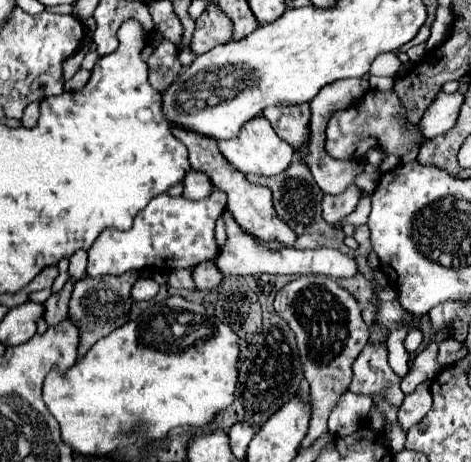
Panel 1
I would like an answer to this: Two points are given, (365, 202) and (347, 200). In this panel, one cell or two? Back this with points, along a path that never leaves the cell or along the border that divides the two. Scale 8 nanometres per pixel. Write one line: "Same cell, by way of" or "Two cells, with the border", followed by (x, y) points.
Two cells, with the border (334, 226), (335, 224), (342, 222), (348, 215), (354, 212), (361, 196), (364, 193)

